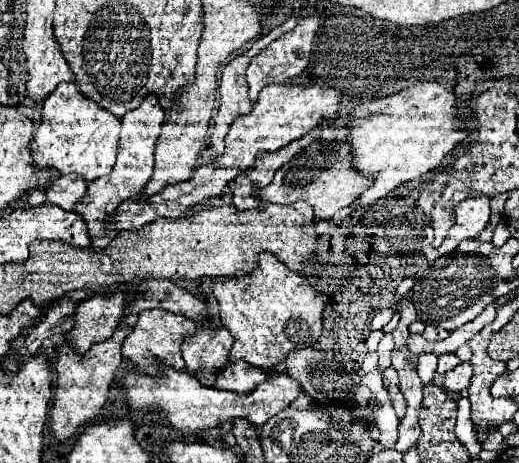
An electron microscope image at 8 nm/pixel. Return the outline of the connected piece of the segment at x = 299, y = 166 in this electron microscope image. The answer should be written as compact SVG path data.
M325 125L323 137L307 145L289 165L283 165L273 181L267 187L253 189L253 197L261 203L295 203L295 201L307 201L313 207L315 219L331 219L339 209L349 207L373 181L369 177L361 177L357 171L353 171L349 153L351 149L345 143L347 131L343 127L335 125Z

